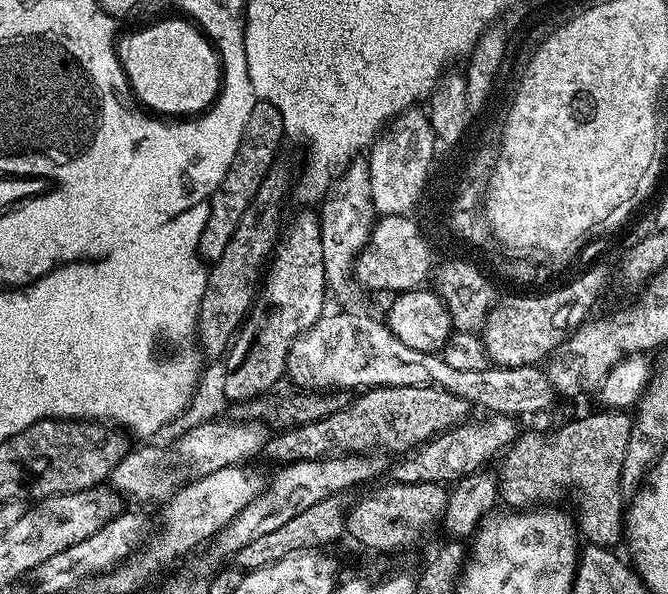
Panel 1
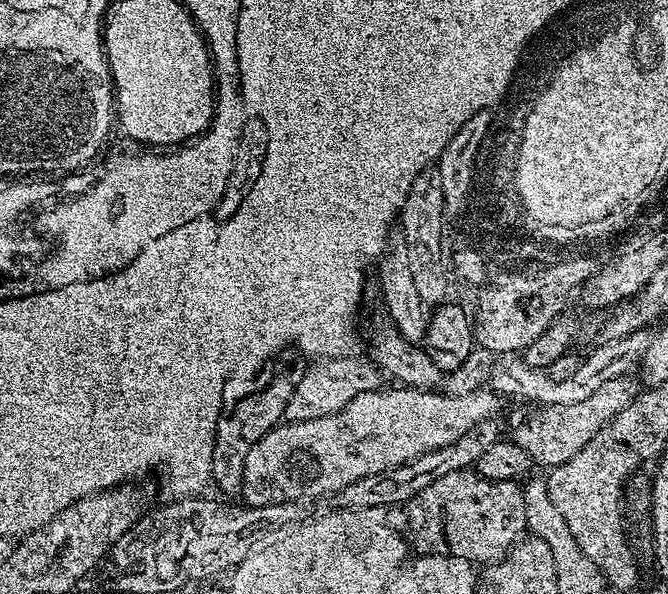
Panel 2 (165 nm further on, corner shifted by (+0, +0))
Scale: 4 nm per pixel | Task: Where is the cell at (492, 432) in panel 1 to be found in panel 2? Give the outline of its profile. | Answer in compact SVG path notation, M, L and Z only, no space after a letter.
M629 374L610 378L610 382L604 383L599 390L594 390L594 394L586 398L586 402L577 402L571 406L544 406L533 411L536 413L525 424L517 426L514 433L516 444L526 450L533 465L541 464L544 470L551 470L570 462L570 458L574 458L574 454L578 454L578 450L582 450L582 446L586 446L586 442L590 442L590 438L594 438L594 434L602 430L602 426L622 414L622 410L626 410L626 406L630 406L630 402L634 402L640 395L642 384L634 377L635 375Z

